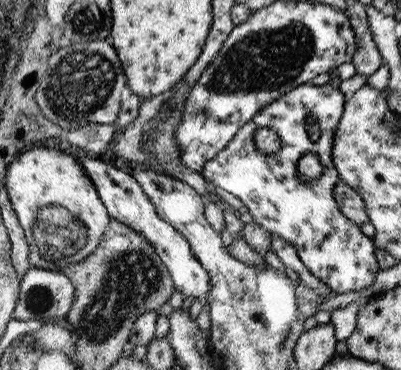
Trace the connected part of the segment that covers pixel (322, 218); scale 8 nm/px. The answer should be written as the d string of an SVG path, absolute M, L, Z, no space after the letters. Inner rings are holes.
M311 82L302 84L274 100L260 114L254 115L254 118L234 135L232 142L224 151L205 164L201 174L214 186L220 186L240 198L244 203L244 210L252 215L254 223L259 224L266 232L276 234L290 242L312 275L320 279L335 294L369 288L382 268L376 257L378 248L373 237L364 235L359 224L344 216L336 199L336 186L341 181L341 175L333 160L333 146L334 136L344 112L344 92L328 83L324 86L315 86ZM260 128L272 128L280 136L282 146L276 153L262 153L256 147L254 132ZM305 154L315 154L323 168L322 175L310 183L304 183L298 177L298 167L295 166Z

